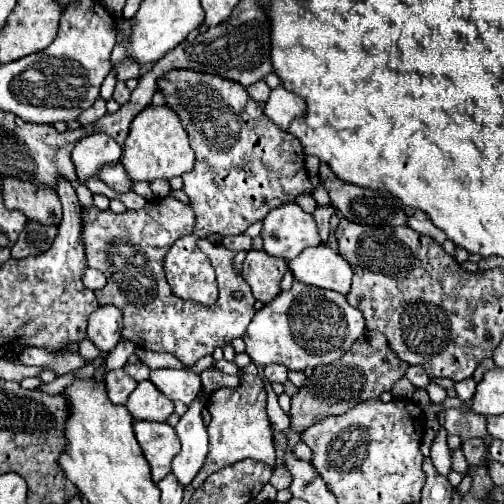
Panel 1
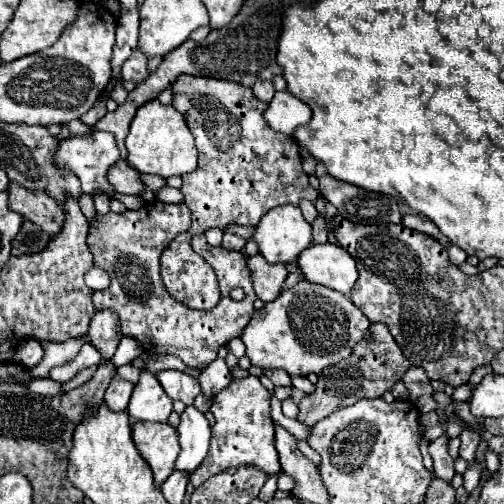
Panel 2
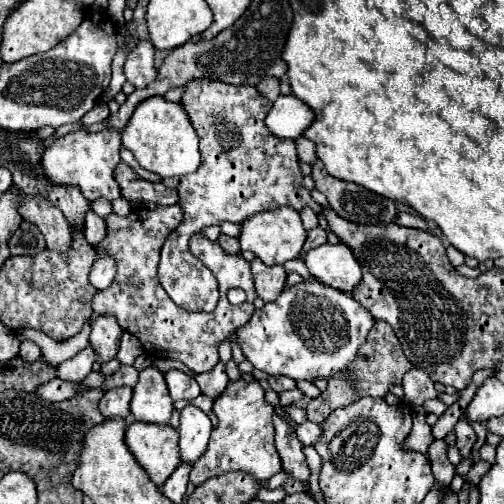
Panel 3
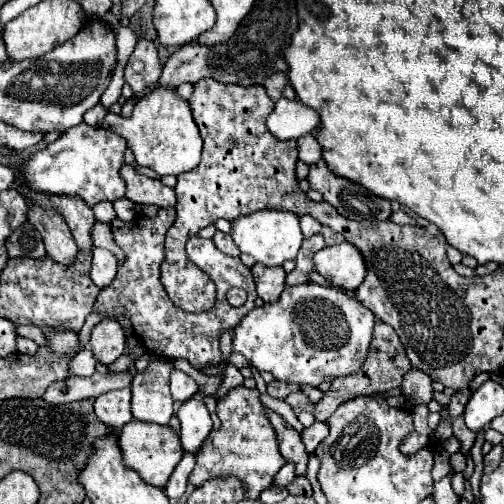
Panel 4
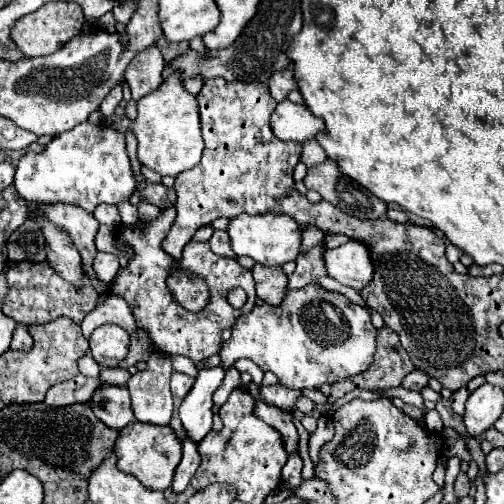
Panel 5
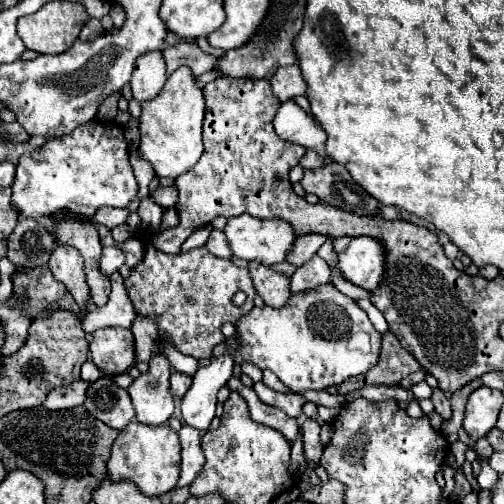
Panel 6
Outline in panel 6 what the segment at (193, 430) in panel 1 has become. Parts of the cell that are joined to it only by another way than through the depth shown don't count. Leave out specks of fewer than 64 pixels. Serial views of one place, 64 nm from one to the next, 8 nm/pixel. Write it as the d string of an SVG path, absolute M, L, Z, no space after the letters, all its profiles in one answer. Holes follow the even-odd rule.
M236 336L226 338L226 344L230 346L228 354L198 368L190 390L182 398L182 422L200 432L208 430L216 412L216 394L232 376L232 350L236 348Z

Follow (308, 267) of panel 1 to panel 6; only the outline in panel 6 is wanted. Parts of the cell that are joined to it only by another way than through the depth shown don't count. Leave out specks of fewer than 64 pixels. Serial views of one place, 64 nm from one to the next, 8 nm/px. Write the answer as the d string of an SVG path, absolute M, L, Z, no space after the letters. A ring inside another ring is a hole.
M366 236L352 238L346 250L338 254L336 268L348 282L364 290L372 290L380 284L380 276L384 272L384 250L378 240Z

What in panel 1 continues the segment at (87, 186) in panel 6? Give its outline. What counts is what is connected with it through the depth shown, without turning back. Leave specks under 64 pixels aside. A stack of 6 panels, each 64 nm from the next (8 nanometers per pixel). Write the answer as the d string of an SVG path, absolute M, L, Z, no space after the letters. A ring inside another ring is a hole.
M92 134L82 138L72 150L72 162L78 178L86 184L88 176L96 176L108 162L118 162L122 156L120 144L106 134Z

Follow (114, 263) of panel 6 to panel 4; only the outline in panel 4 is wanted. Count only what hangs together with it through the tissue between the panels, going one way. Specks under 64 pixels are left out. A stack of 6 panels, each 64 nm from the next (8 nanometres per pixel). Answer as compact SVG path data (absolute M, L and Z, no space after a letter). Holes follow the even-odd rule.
M94 252L94 258L92 258L92 272L90 272L90 278L92 282L98 286L98 288L106 288L112 284L114 276L116 276L116 266L118 266L118 260L112 252Z

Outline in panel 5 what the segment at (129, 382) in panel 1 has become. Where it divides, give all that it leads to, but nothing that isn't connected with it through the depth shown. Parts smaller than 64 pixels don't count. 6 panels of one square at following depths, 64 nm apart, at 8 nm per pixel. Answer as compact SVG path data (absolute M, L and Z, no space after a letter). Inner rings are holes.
M126 386L100 388L100 392L96 392L90 402L94 414L114 430L122 430L126 424L136 420L130 408L130 396Z

